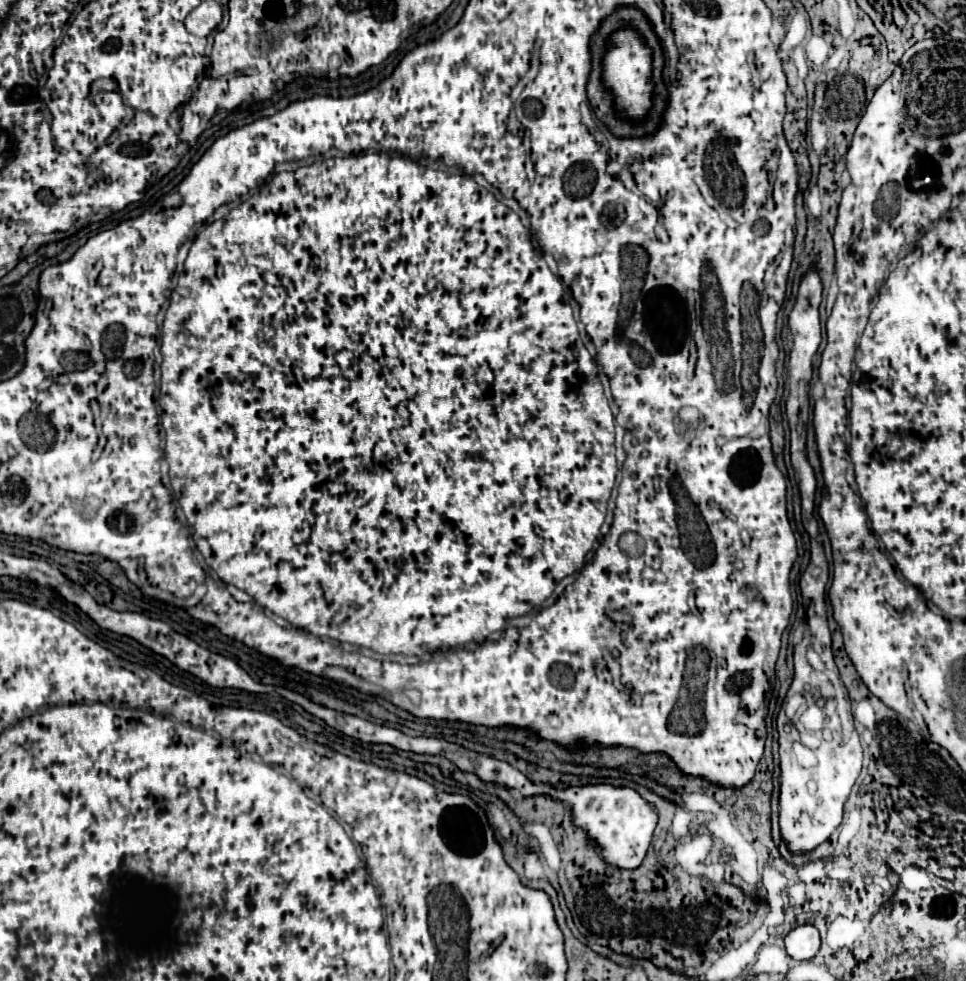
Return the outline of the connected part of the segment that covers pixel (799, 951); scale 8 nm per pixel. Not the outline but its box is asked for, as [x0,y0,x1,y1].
[786,925,820,961]

